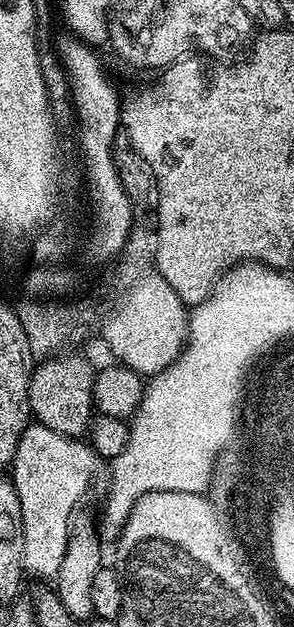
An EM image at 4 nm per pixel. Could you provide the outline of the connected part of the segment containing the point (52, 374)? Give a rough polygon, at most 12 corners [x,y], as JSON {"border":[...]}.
{"border":[[81,356],[45,358],[29,378],[29,411],[81,438],[95,416]]}

